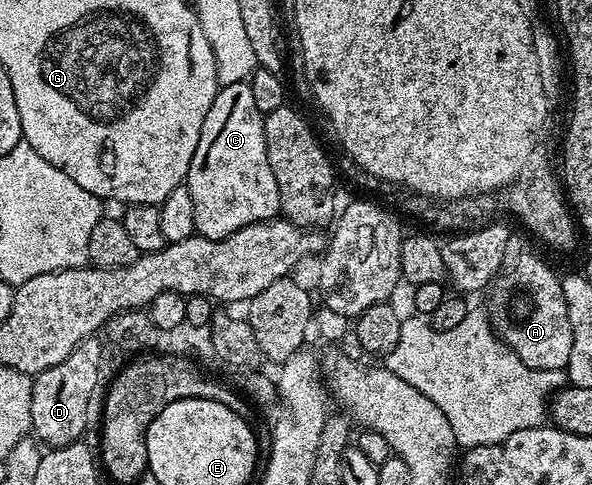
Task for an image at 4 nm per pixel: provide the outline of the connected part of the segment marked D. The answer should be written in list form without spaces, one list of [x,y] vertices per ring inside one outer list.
[[[98,337],[86,338],[61,364],[42,370],[34,375],[31,393],[31,430],[34,437],[44,447],[68,446],[80,441],[87,430],[87,421],[91,418],[91,401],[100,389],[97,384],[101,348],[103,342]]]

